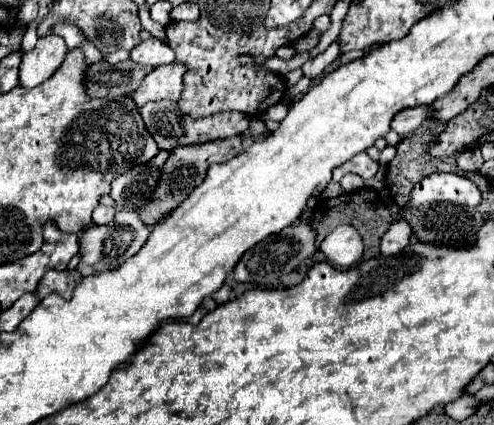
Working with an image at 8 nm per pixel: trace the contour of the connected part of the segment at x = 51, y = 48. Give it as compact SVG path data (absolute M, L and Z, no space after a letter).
M45 36L37 40L37 46L21 56L19 86L35 88L45 82L65 60L67 46L61 36Z

